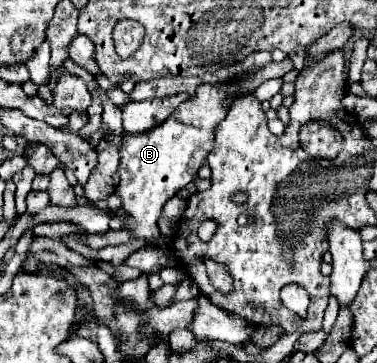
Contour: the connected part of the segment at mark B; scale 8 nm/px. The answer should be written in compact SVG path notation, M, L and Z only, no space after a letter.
M284 58L282 62L270 62L262 68L250 68L248 72L234 74L230 78L230 84L200 84L196 88L196 94L190 96L186 102L182 102L172 116L168 116L160 126L138 132L138 134L122 134L122 146L120 146L120 166L118 176L120 182L116 186L116 194L122 200L122 208L128 212L130 220L126 224L126 230L132 230L136 238L148 238L152 244L158 242L160 230L158 230L158 218L162 212L162 206L184 186L188 186L194 178L200 166L204 164L206 156L214 148L214 132L216 126L226 118L226 112L230 104L246 94L252 94L262 82L270 78L282 78L286 72L290 72L292 60Z

